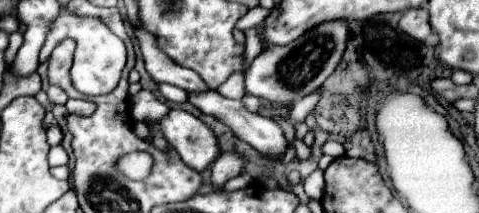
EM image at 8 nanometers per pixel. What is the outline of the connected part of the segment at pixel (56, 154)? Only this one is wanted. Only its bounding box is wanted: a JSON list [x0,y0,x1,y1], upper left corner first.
[49,144,69,166]

